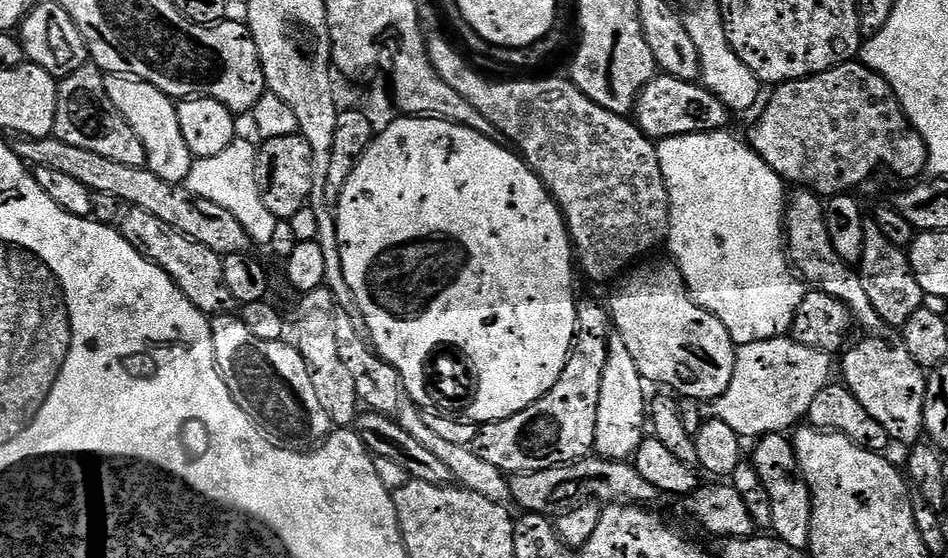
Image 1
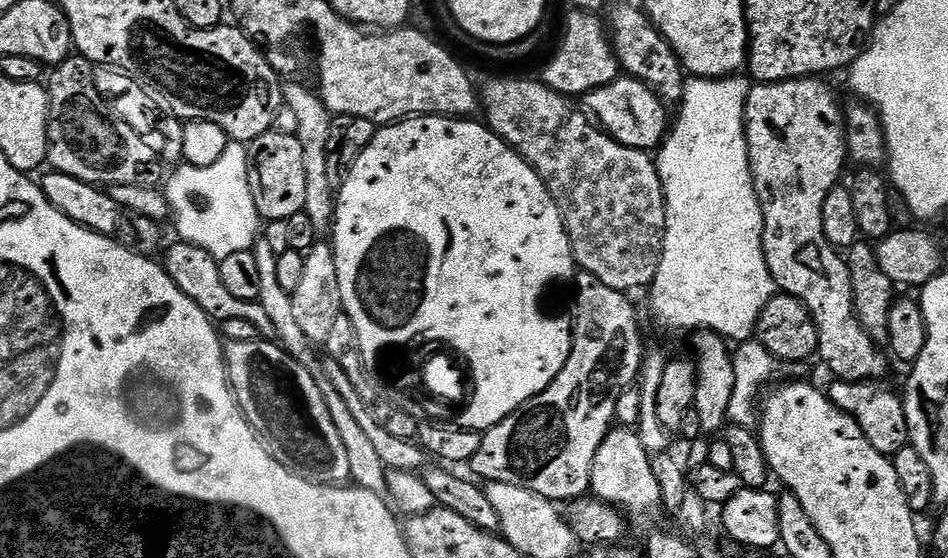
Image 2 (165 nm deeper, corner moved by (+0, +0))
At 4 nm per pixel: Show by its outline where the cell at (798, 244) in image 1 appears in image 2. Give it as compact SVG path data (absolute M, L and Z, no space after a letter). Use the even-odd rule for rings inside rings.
M801 78L798 80L780 80L777 84L757 83L755 86L749 87L748 101L744 104L744 133L746 134L746 142L748 143L748 157L750 158L750 170L752 171L752 181L754 182L754 190L760 199L762 206L762 214L764 215L764 233L762 234L762 242L764 243L764 253L766 254L766 266L770 270L770 274L774 278L777 289L781 293L798 298L808 308L809 314L817 330L818 336L818 356L824 359L824 364L833 373L831 374L838 380L875 380L879 381L884 378L888 372L889 357L883 356L881 345L876 344L868 334L864 327L858 322L856 317L856 307L852 301L852 283L850 282L850 274L848 273L848 261L832 245L826 238L826 234L822 230L822 202L826 202L826 194L830 194L830 190L834 190L841 183L840 171L846 165L846 128L845 113L840 112L840 104L836 101L836 96L832 93L832 88L827 84L824 78Z

